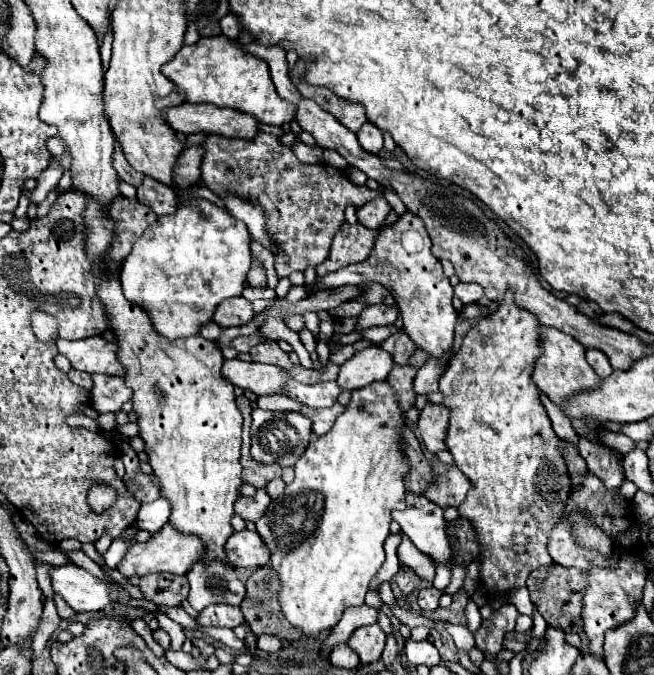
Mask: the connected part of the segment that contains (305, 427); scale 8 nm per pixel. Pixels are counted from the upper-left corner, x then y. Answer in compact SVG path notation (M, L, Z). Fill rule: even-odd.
M252 409L252 457L260 463L278 463L282 467L292 467L300 455L306 451L312 433L312 421L302 413L280 413L266 409Z

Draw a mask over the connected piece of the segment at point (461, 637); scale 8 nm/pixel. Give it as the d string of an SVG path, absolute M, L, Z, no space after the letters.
M446 625L448 633L456 633L454 637L454 643L458 649L464 649L464 651L470 651L474 647L474 635L468 631L468 627L460 627L460 625Z

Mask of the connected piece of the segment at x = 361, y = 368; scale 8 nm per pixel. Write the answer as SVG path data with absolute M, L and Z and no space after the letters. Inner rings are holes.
M370 345L340 367L338 385L344 391L362 389L374 381L384 381L394 365L394 357L388 351L384 351L380 345Z

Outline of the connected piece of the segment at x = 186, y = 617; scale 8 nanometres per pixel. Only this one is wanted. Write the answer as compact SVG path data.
M159 606L158 608L185 629L195 629L197 626L196 619L192 618L181 606L170 608Z

